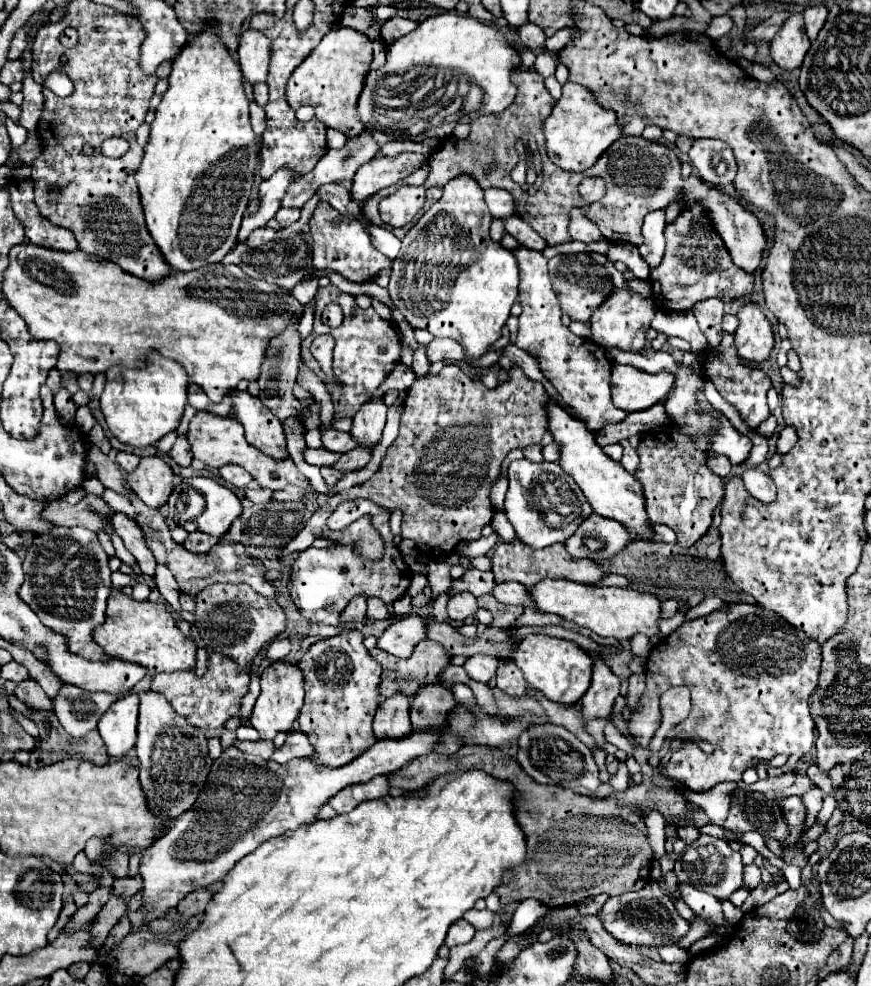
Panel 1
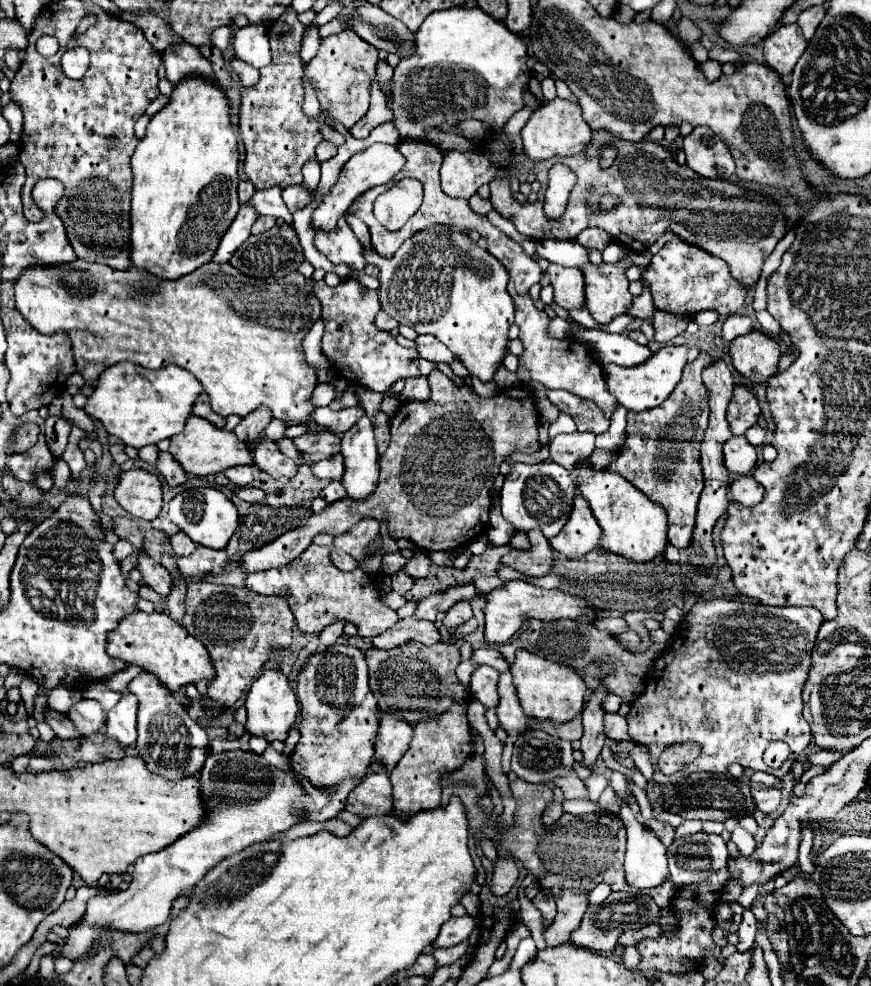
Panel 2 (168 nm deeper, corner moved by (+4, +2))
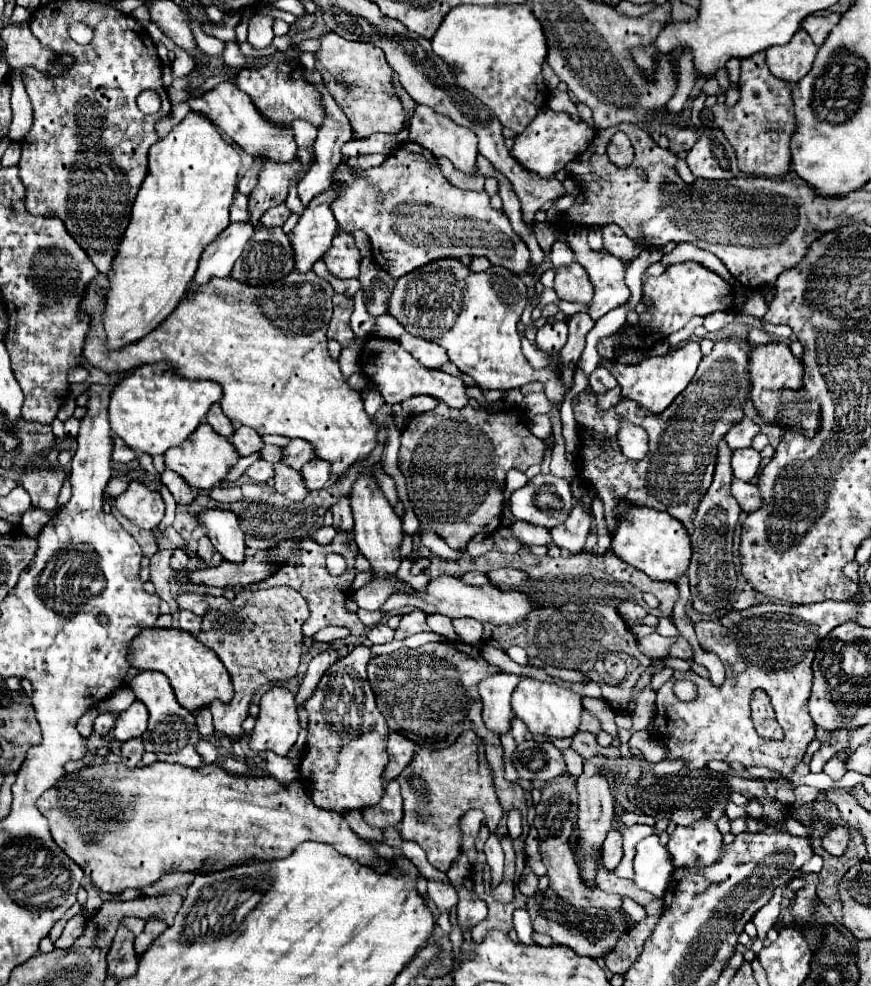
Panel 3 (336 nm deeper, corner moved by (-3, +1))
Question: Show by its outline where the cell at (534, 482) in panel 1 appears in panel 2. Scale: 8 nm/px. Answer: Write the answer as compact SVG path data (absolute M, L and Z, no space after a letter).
M518 462L512 466L512 472L506 476L502 486L502 498L500 498L502 516L520 532L530 532L532 528L540 528L546 538L552 538L564 528L568 520L568 512L572 510L574 490L576 484L572 480L572 474L560 464L550 462L550 464L530 466Z

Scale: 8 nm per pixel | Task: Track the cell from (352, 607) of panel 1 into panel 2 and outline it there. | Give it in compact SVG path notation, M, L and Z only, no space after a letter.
M334 622L334 624L330 624L330 626L318 636L318 638L320 638L320 650L322 650L322 648L328 648L328 646L332 646L332 644L336 644L336 640L342 636L344 624L346 624L346 622Z

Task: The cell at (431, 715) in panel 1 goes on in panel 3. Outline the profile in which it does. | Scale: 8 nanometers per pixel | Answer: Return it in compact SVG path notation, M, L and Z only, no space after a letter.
M473 729L463 731L457 741L445 749L421 747L397 781L401 785L405 809L403 821L399 823L401 837L419 843L427 853L429 863L439 871L447 871L459 855L459 817L465 811L481 809L493 831L503 819L503 807L493 787L491 769L485 761L485 745Z

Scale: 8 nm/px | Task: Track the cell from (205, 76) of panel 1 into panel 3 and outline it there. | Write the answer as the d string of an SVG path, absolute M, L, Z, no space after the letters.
M189 111L187 117L171 129L171 133L159 139L149 149L149 171L141 183L137 199L133 203L133 213L125 237L115 255L115 265L111 269L107 311L103 325L107 329L109 349L125 347L145 333L153 331L185 295L205 247L221 235L221 231L231 223L229 207L237 191L237 173L241 167L241 157L233 145L229 145L221 133L215 129L209 117L197 111Z

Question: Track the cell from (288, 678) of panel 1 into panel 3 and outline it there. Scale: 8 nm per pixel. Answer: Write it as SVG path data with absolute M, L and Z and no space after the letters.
M275 685L269 691L265 691L261 701L259 701L259 717L257 717L255 729L253 729L251 739L249 739L249 747L257 753L271 749L277 755L287 755L287 751L297 741L299 729L301 729L301 725L299 725L297 707L295 707L295 695L289 689Z

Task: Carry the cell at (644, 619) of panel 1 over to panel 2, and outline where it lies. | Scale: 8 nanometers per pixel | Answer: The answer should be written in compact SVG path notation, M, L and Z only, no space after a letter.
M510 580L502 586L490 590L484 594L486 606L484 606L484 618L486 618L486 640L490 644L502 644L508 642L528 618L540 618L540 620L556 620L556 618L578 618L582 614L592 616L596 610L586 604L582 598L574 598L560 590L546 590L534 584L528 584L524 580Z

